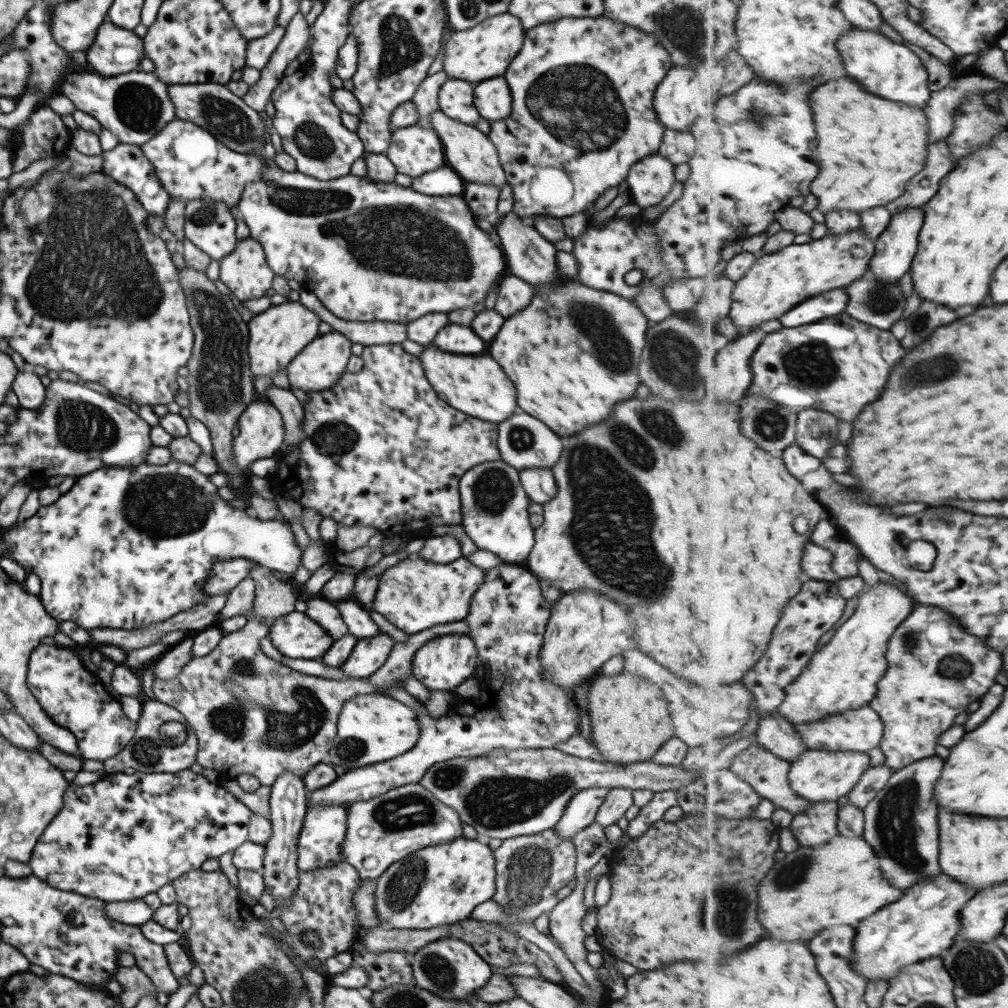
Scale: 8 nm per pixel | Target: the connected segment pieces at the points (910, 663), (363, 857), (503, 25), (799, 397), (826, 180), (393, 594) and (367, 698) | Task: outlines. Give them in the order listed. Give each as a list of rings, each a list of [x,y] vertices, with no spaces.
[[[918,606],[902,630],[894,633],[889,642],[889,672],[880,683],[881,692],[871,702],[885,720],[886,734],[881,748],[886,753],[887,763],[894,772],[902,770],[915,762],[936,756],[936,746],[941,736],[956,724],[956,718],[964,714],[974,702],[980,702],[984,694],[998,684],[998,674],[1004,668],[1004,656],[996,652],[988,642],[982,642],[978,635],[970,634],[966,626],[950,610],[936,606]]]
[[[416,783],[350,804],[342,853],[344,860],[359,872],[360,878],[373,880],[392,863],[415,850],[462,837],[462,821],[458,812]]]
[[[507,12],[487,18],[472,28],[453,31],[444,46],[443,70],[448,79],[464,80],[474,84],[492,77],[504,76],[508,65],[522,49],[524,37],[526,30],[522,28],[522,22]]]
[[[842,314],[838,318],[830,318],[820,324],[809,324],[802,328],[784,326],[784,330],[770,333],[756,351],[752,363],[755,381],[750,394],[760,398],[772,398],[779,404],[797,409],[811,406],[832,412],[846,422],[856,422],[868,404],[882,398],[892,370],[902,362],[902,358],[906,358],[906,354],[908,350],[890,330],[880,330],[866,322],[860,322],[850,314]]]
[[[850,78],[833,80],[816,88],[813,108],[818,114],[818,134],[822,138],[822,174],[818,182],[814,182],[812,192],[820,198],[820,210],[824,214],[830,210],[852,210],[861,214],[872,208],[888,207],[904,196],[908,182],[926,169],[930,158],[928,142],[933,134],[924,110],[870,94]]]
[[[409,556],[384,570],[369,609],[382,614],[398,630],[413,635],[436,625],[464,620],[470,612],[472,597],[484,582],[484,576],[484,570],[464,556],[448,563]]]
[[[362,694],[345,701],[338,716],[337,733],[326,756],[326,764],[342,766],[344,771],[384,762],[408,752],[417,743],[420,726],[414,709],[388,695]]]

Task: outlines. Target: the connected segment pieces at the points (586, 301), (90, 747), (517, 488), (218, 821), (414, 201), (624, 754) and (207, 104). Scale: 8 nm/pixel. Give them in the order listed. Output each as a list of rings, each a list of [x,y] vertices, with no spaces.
[[[568,278],[560,290],[536,290],[530,306],[504,322],[490,346],[490,354],[516,384],[518,406],[524,412],[544,422],[556,434],[572,436],[606,420],[612,414],[614,404],[636,395],[641,383],[638,367],[649,322],[634,300]]]
[[[40,643],[30,655],[26,676],[28,691],[38,700],[46,715],[58,726],[65,727],[78,739],[78,754],[80,758],[88,760],[102,760],[112,758],[128,745],[128,741],[136,733],[137,722],[128,720],[122,711],[122,704],[115,699],[95,674],[86,670],[80,655],[66,647],[56,644]]]
[[[502,460],[483,462],[473,466],[460,477],[459,492],[462,510],[460,527],[478,546],[478,549],[496,554],[506,564],[524,564],[535,543],[535,528],[530,525],[529,521],[528,510],[531,500],[521,484],[518,470]]]
[[[191,769],[181,770],[177,773],[141,773],[134,774],[110,773],[95,784],[76,786],[69,782],[65,795],[62,797],[64,805],[58,811],[54,820],[44,829],[38,844],[34,847],[33,856],[28,864],[31,866],[32,875],[42,879],[42,882],[66,892],[82,894],[88,898],[98,898],[107,902],[128,902],[144,898],[146,894],[156,893],[158,888],[172,884],[176,879],[191,870],[198,870],[202,863],[209,858],[220,858],[226,852],[234,852],[240,845],[249,840],[248,823],[252,817],[252,811],[242,802],[239,802],[224,787],[210,782],[202,774],[195,773]]]
[[[267,165],[261,178],[245,187],[238,204],[238,210],[250,229],[250,237],[263,247],[266,264],[270,266],[274,274],[283,276],[288,280],[297,280],[305,285],[307,290],[312,291],[333,316],[345,321],[382,321],[407,324],[426,314],[445,313],[448,315],[458,308],[472,308],[474,304],[482,302],[492,288],[497,288],[498,282],[505,276],[504,270],[507,270],[506,259],[501,246],[492,242],[493,230],[486,230],[485,232],[478,227],[476,217],[469,210],[462,195],[458,197],[425,196],[425,194],[412,190],[411,187],[372,181],[367,175],[359,177],[348,174],[324,182],[300,172],[285,172],[278,166]]]
[[[624,671],[615,676],[602,674],[595,680],[588,692],[588,713],[592,722],[591,740],[598,746],[604,762],[636,764],[650,761],[654,753],[675,736],[662,690]]]
[[[206,83],[203,85],[169,85],[168,94],[174,108],[176,118],[190,121],[202,127],[206,132],[214,135],[218,142],[222,142],[230,150],[240,154],[254,152],[264,148],[267,143],[264,134],[270,125],[262,121],[257,110],[250,108],[239,96],[232,94],[227,85]]]

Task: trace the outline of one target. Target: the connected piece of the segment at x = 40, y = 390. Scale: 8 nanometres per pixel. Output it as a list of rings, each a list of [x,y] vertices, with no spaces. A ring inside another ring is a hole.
[[[31,368],[18,372],[12,383],[12,391],[18,398],[18,408],[38,409],[46,398],[46,386]]]

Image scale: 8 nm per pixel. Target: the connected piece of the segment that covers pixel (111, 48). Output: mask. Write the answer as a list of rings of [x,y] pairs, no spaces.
[[[109,20],[96,30],[94,44],[86,50],[87,62],[104,77],[139,70],[144,57],[142,37]]]

